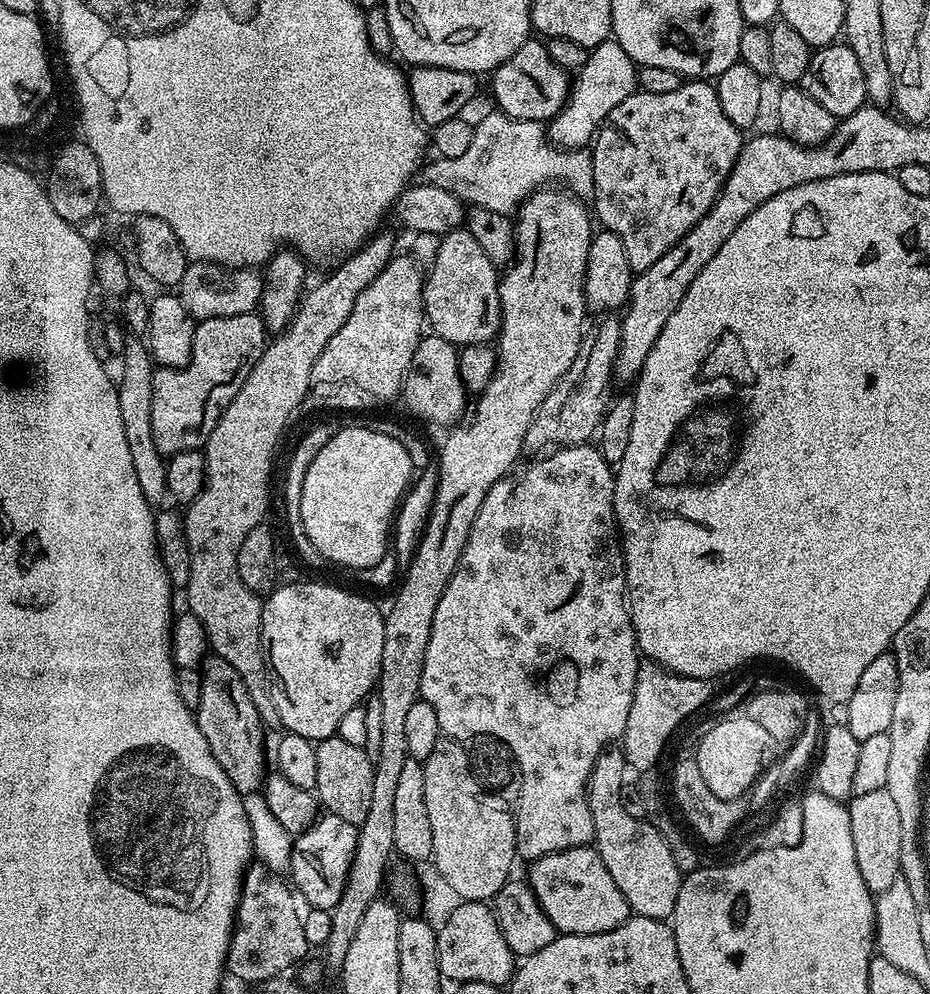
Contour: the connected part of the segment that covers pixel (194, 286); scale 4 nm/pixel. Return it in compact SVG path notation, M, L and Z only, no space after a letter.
M192 260L182 275L178 295L192 319L199 322L256 312L260 307L260 294L263 290L264 282L256 268L225 268L223 264L212 264L209 260Z

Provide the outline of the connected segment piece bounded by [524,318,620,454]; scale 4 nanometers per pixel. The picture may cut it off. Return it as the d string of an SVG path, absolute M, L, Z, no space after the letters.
M616 318L597 320L600 321L593 328L591 325L590 331L581 340L578 354L574 354L574 362L570 362L570 370L566 370L566 374L562 374L554 390L546 394L546 402L538 406L530 422L530 430L524 439L525 449L529 453L531 451L536 452L532 454L543 453L549 446L586 444L597 435L610 403L608 387L614 384L616 355L620 346L620 320Z

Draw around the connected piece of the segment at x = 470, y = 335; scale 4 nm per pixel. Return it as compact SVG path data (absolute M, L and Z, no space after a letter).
M461 226L453 232L439 237L440 245L436 257L430 262L432 273L427 273L424 282L424 318L427 327L435 335L446 338L446 342L463 346L466 344L488 344L500 335L500 281L495 264L486 258L486 250L474 242L474 238Z

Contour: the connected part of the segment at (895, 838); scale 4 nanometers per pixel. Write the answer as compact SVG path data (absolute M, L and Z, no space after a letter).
M883 788L867 794L853 795L847 801L846 807L850 814L850 834L854 838L854 858L858 858L858 871L862 874L862 882L866 882L873 894L888 892L890 886L894 886L894 882L901 879L898 853L901 851L902 829L894 798Z

